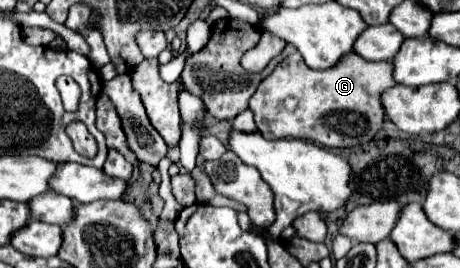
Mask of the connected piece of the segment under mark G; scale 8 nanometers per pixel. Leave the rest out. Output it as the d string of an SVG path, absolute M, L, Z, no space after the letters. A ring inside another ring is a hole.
M299 52L286 57L266 79L260 81L256 93L250 97L250 109L256 119L258 131L268 139L306 139L322 147L352 147L360 143L368 143L380 131L384 121L384 107L380 103L380 93L388 87L396 85L392 79L392 63L390 61L366 61L356 53L348 53L330 69L316 71L310 69ZM286 99L296 99L296 107L288 109L284 103Z

